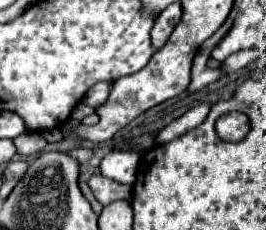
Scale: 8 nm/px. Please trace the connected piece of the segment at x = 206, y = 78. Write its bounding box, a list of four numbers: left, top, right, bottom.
[188,22,230,92]

